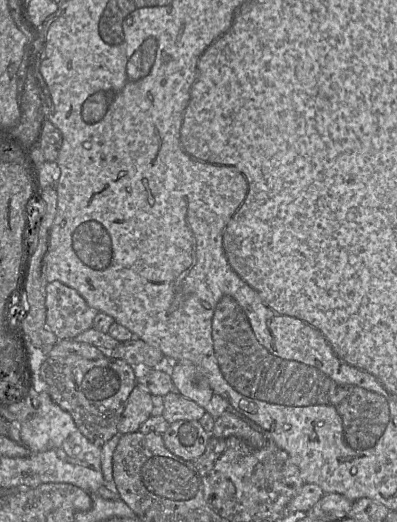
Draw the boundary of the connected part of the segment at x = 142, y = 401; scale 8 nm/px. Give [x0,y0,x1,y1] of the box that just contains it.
[117,386,151,435]

